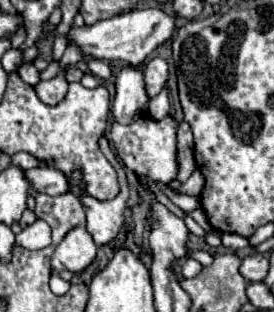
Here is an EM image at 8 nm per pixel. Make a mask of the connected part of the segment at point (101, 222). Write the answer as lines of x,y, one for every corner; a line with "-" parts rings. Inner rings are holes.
102,136
98,140
102,154
108,158
108,162
114,166
118,172
118,182
120,182
120,192
112,200
96,200
94,196
84,196
84,180
76,176
72,180
80,188
80,202
86,208
86,230
94,238
98,246
108,244
116,238
124,224
124,210
126,210
126,200
128,200
128,182
126,182
126,172
122,164
118,162
114,150
110,148
110,142

